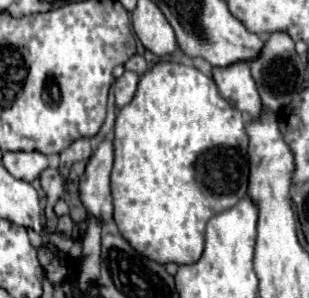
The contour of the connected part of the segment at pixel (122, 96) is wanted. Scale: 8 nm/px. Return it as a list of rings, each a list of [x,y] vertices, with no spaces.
[[[124,71],[124,75],[114,81],[114,97],[116,97],[118,109],[122,109],[132,101],[136,87],[138,87],[138,75],[132,71]]]

